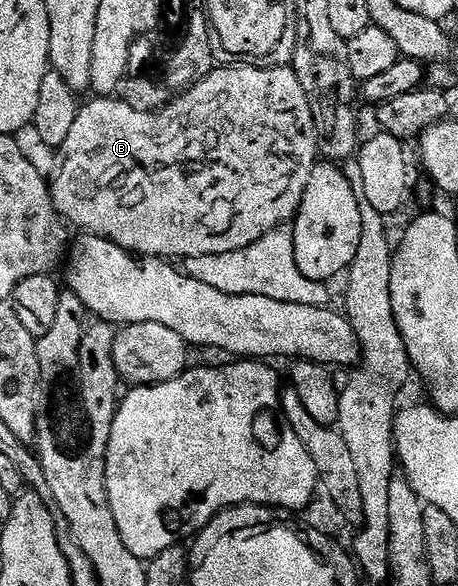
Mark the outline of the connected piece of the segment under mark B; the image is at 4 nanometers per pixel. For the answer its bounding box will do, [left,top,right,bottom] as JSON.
[48,65,320,259]

